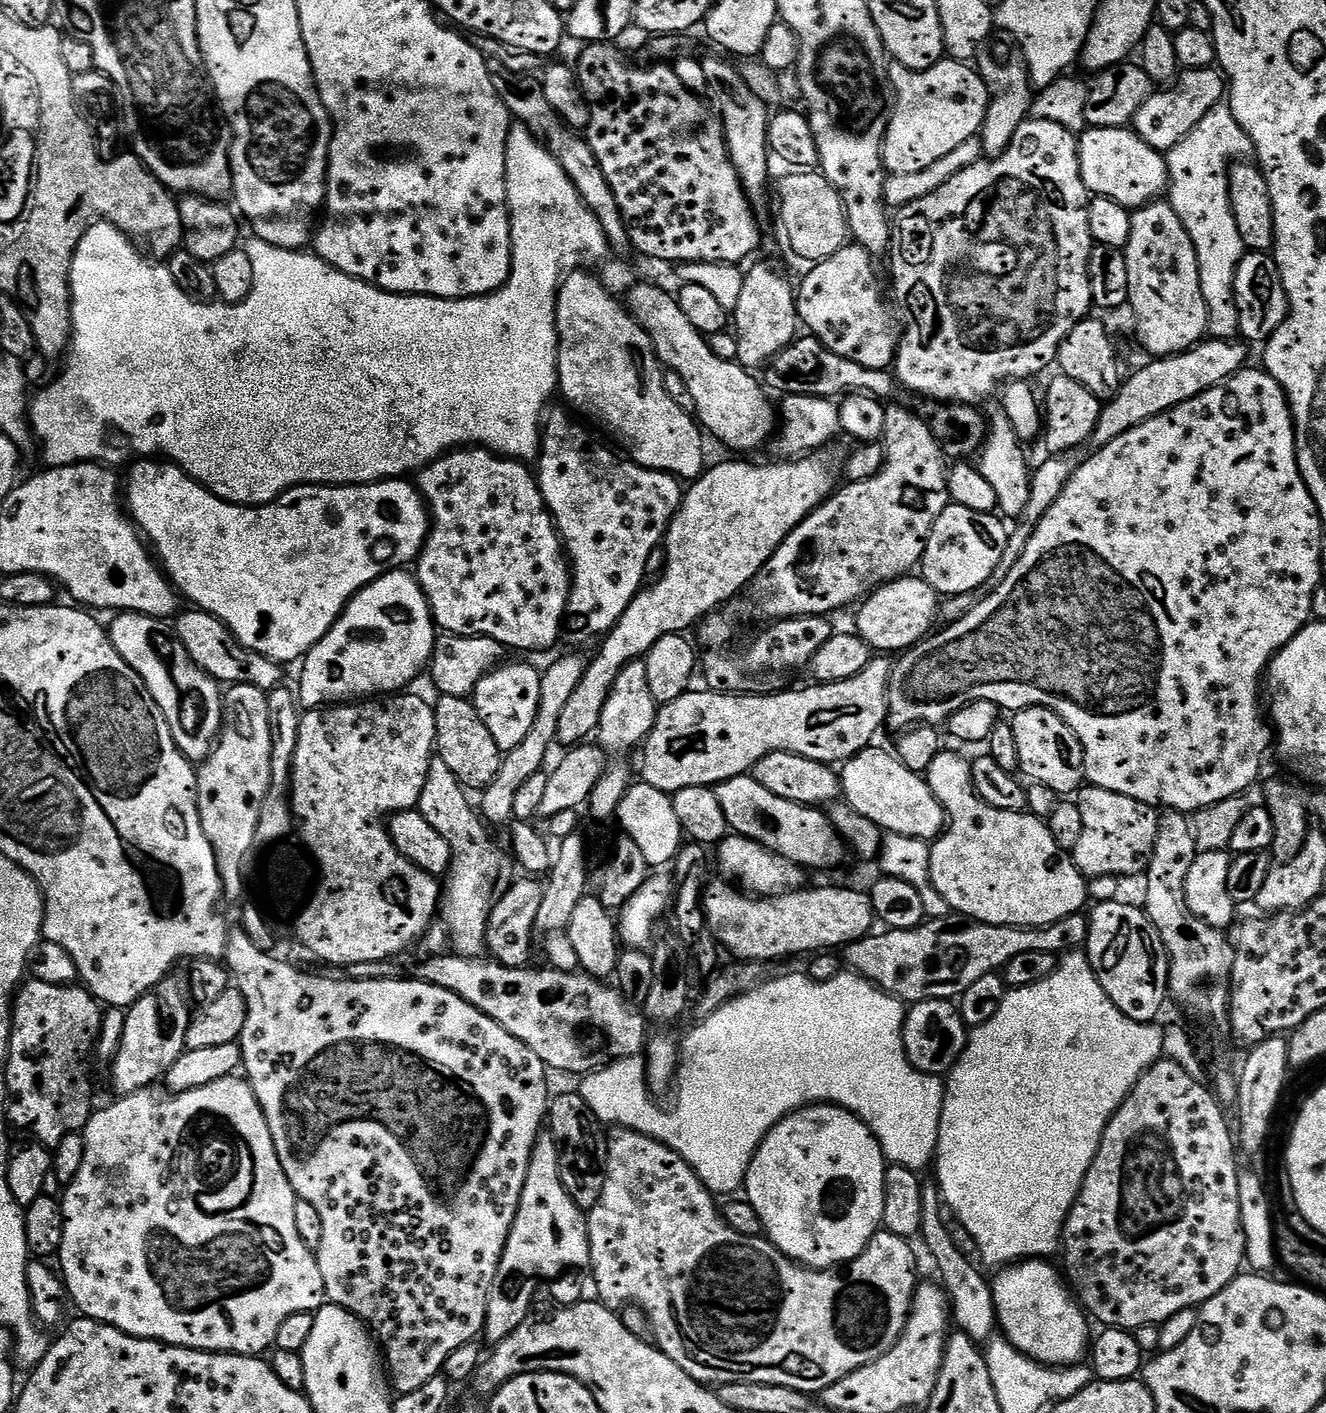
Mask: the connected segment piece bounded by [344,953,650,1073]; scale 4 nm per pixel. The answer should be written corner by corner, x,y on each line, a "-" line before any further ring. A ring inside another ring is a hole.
400,953
390,959
375,960
374,962
354,963
345,967
345,975
352,980
418,980
428,984
442,986
458,994
464,1001
470,1002
482,1014
494,1018
502,1030
514,1034
518,1042
530,1046
534,1054
553,1073
568,1072
576,1068
580,1060
593,1060
593,1065
604,1066
613,1060
624,1060
628,1056
639,1056
645,1051
650,1039
649,1025
643,1011
636,1012
627,996
619,987
603,980
595,980
579,970
560,972
557,968
541,966
532,968
507,968
488,958
463,957
459,954
434,954
420,963
413,962
409,953

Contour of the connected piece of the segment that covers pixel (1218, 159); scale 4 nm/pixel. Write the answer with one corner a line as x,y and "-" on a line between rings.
1218,106
1182,138
1172,148
1168,149
1166,159
1168,161
1168,190
1167,203
1172,205
1174,214
1186,226
1186,234
1190,234
1190,242
1194,242
1194,250
1198,258
1198,274
1202,286
1202,298
1206,298
1206,310
1208,311
1208,336
1214,340
1235,341
1240,336
1240,323
1238,322
1238,306
1236,295
1232,287
1236,271
1240,261
1246,255
1246,249
1242,238
1238,234
1238,226
1234,222
1234,210
1230,206
1230,190
1228,189
1228,170
1233,163
1241,158
1253,155
1254,149
1251,138
1242,130
1242,126
1236,121
1231,107

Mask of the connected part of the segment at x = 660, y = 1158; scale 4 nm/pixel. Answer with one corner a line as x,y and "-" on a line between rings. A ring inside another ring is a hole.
613,1127
606,1136
608,1142
608,1169
606,1170
606,1186
602,1190
602,1198
592,1208
587,1209
588,1237
590,1238
590,1258
592,1259
592,1279
595,1295
599,1303
607,1308
620,1310
623,1304
637,1304
648,1315
648,1324
652,1327
654,1343
660,1351
666,1353
671,1360
678,1362
690,1378
705,1386
719,1386
734,1382
754,1382
766,1386
786,1386
790,1390
798,1390
809,1394
825,1392
842,1378
854,1374
867,1364
873,1364
882,1358
898,1342
908,1325
908,1316
912,1313
912,1299
918,1287
916,1280
916,1252
905,1237
887,1230
881,1230
872,1237
872,1241
858,1254
858,1258
835,1270
817,1270
806,1268
788,1256
782,1255
772,1241
764,1236
743,1236
738,1230
726,1223
721,1209
716,1208
717,1197
694,1174
694,1170
670,1146
658,1142
641,1132
629,1128

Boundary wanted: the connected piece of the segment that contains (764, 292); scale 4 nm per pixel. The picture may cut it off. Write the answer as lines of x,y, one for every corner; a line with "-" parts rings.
756,264
744,272
742,295
734,309
734,335
738,338
738,363
743,368
757,370
771,365
772,359
797,339
796,292
782,273
768,264

